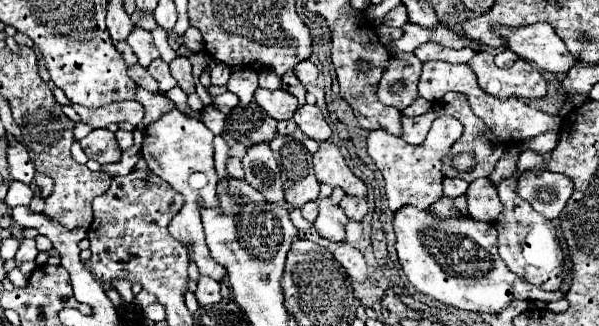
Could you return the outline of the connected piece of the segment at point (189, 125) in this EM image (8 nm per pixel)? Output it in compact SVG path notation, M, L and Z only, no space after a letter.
M171 109L145 129L143 159L147 161L147 167L151 173L159 175L163 181L167 181L175 191L179 191L185 197L185 205L181 213L173 217L169 225L169 233L181 243L191 241L189 253L191 253L191 259L197 263L201 275L213 277L215 281L223 281L225 269L217 261L213 261L213 257L209 255L209 247L203 243L203 227L201 227L201 217L199 217L201 207L197 201L201 197L205 205L209 207L217 205L217 197L215 197L217 173L213 167L213 137L215 135L203 125L203 121L189 117L181 113L179 109Z

